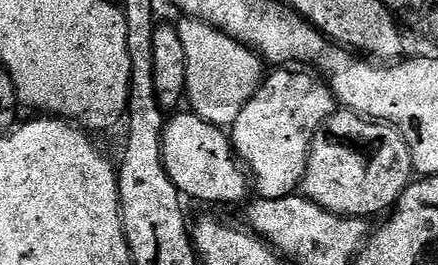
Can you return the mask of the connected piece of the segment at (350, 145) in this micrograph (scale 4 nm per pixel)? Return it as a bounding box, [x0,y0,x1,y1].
[301,109,413,217]

